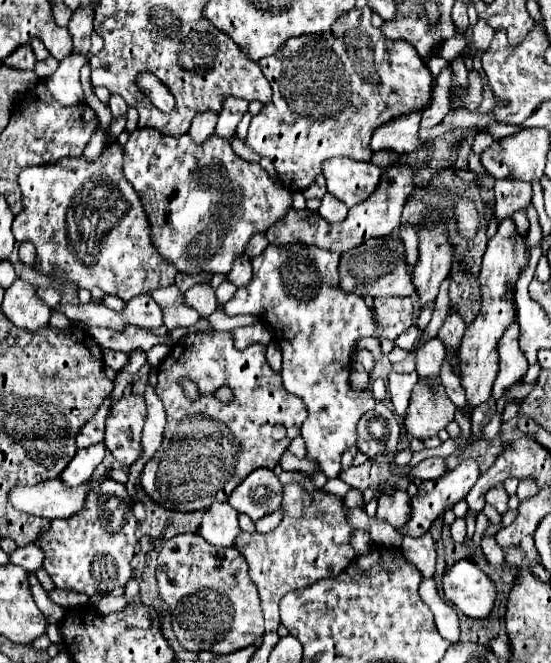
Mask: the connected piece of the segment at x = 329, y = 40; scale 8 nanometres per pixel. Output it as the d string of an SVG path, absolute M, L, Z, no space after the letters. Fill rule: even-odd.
M369 6L353 8L339 16L339 22L323 34L301 34L287 40L277 54L261 58L259 66L271 82L273 100L253 116L245 144L257 154L267 156L277 170L279 182L293 192L309 188L321 174L321 164L327 158L347 156L357 162L371 160L373 150L369 140L375 128L391 118L423 110L431 102L433 78L417 50L405 40L385 38L383 32L371 24Z

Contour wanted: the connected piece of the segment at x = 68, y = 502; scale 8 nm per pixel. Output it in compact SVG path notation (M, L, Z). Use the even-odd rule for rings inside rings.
M101 464L85 484L71 488L63 486L63 482L55 478L49 482L41 482L37 486L13 488L9 500L17 510L33 516L43 516L49 520L71 518L71 514L83 510L83 502L87 502L87 490L91 490L91 482L103 482L107 478L111 478L109 468Z

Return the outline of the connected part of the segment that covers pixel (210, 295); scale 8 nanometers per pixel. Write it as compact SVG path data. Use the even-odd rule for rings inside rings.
M197 284L185 292L185 302L195 308L201 316L209 316L217 310L215 290L207 284Z

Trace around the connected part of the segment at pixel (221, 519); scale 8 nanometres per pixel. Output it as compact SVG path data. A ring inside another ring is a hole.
M213 502L205 510L199 534L211 546L231 548L235 544L235 538L241 534L237 518L239 518L239 512L231 508L229 502Z

